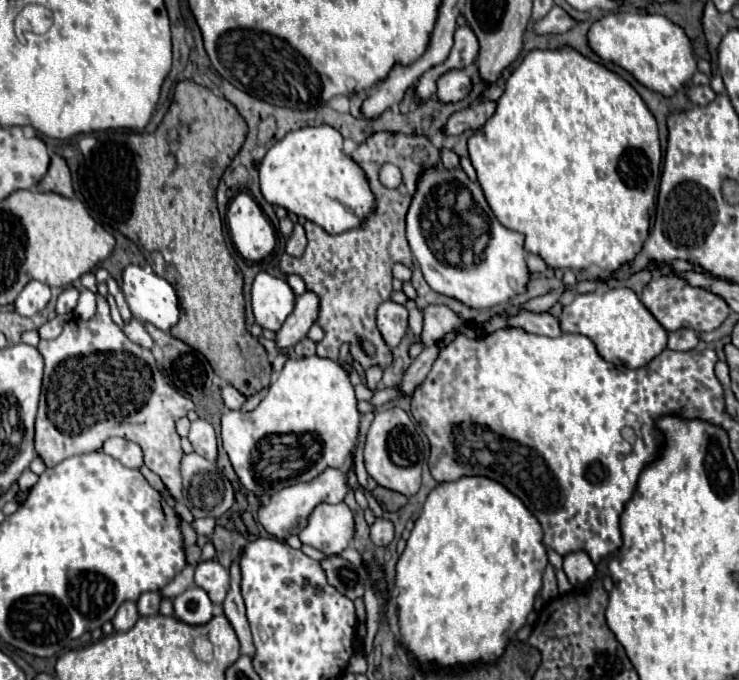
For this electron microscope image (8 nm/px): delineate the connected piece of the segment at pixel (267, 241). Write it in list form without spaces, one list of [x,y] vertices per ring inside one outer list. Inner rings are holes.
[[[238,193],[228,207],[226,221],[238,253],[248,261],[262,261],[272,253],[276,235],[258,203],[248,193]]]

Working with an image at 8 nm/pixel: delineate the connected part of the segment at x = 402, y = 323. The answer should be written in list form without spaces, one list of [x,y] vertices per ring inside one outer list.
[[[394,301],[382,303],[376,311],[376,325],[388,347],[396,347],[408,331],[408,311]]]

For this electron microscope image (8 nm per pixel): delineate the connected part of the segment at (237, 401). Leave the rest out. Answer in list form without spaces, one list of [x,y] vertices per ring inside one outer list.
[[[226,385],[224,389],[222,389],[222,399],[224,399],[224,403],[226,403],[226,407],[228,409],[240,409],[242,405],[244,405],[244,401],[246,401],[246,395],[242,395],[238,389],[234,389],[232,385]]]

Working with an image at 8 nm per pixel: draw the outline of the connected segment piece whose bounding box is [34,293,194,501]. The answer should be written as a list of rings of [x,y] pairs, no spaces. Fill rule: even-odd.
[[[98,293],[98,309],[92,319],[68,321],[56,339],[40,339],[36,349],[44,357],[44,383],[36,415],[34,447],[44,465],[54,467],[72,455],[100,451],[102,443],[108,437],[124,437],[142,447],[146,467],[162,479],[166,491],[172,495],[174,501],[182,501],[180,459],[184,451],[180,447],[180,435],[176,433],[176,421],[180,417],[186,417],[186,413],[194,409],[194,403],[168,385],[166,377],[156,367],[152,351],[132,343],[112,321],[106,297]]]

